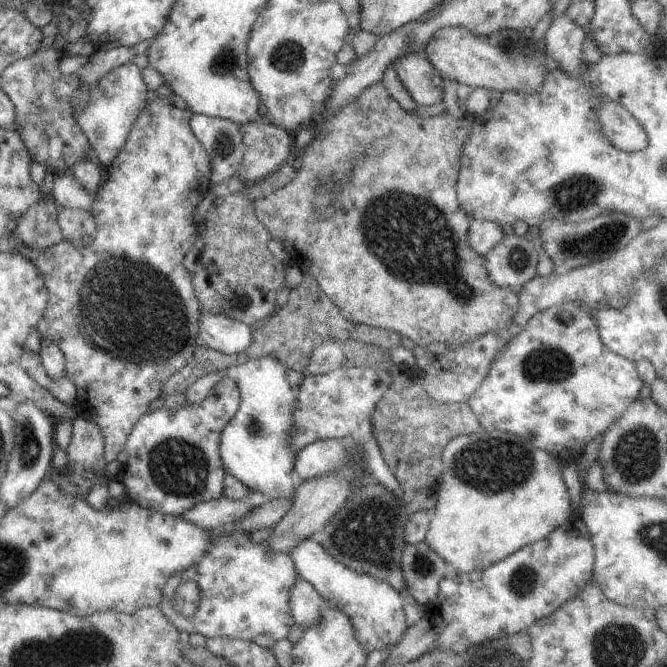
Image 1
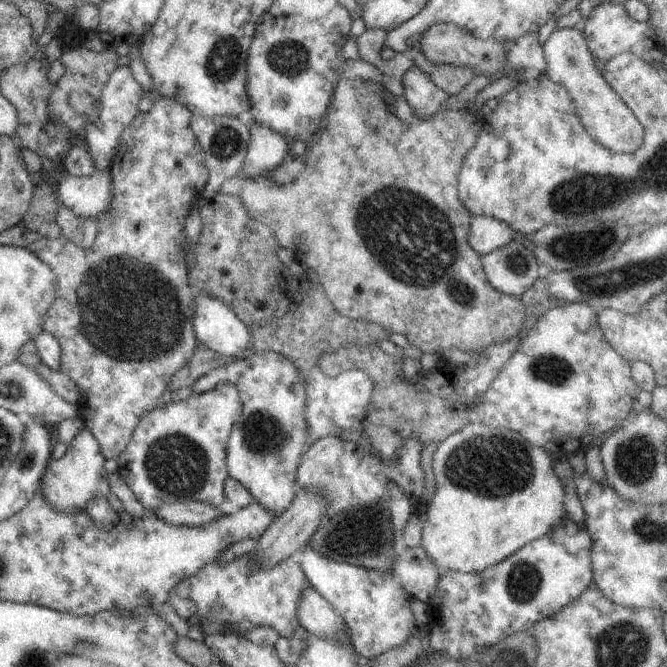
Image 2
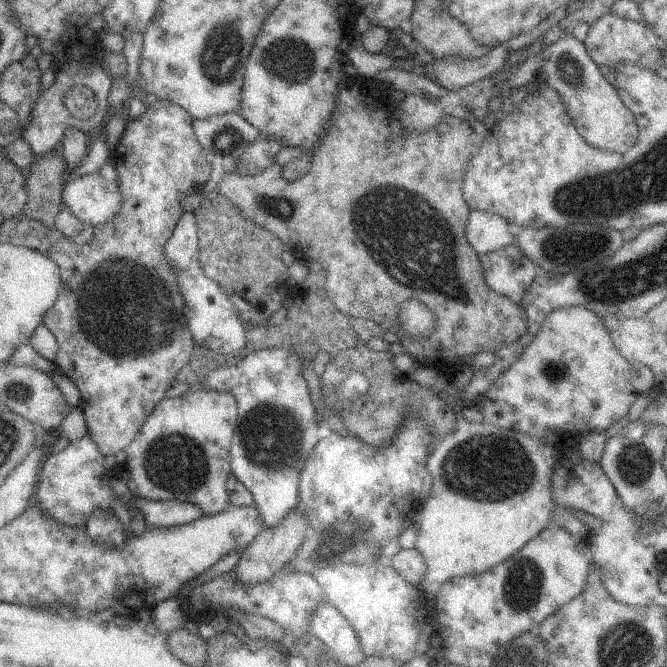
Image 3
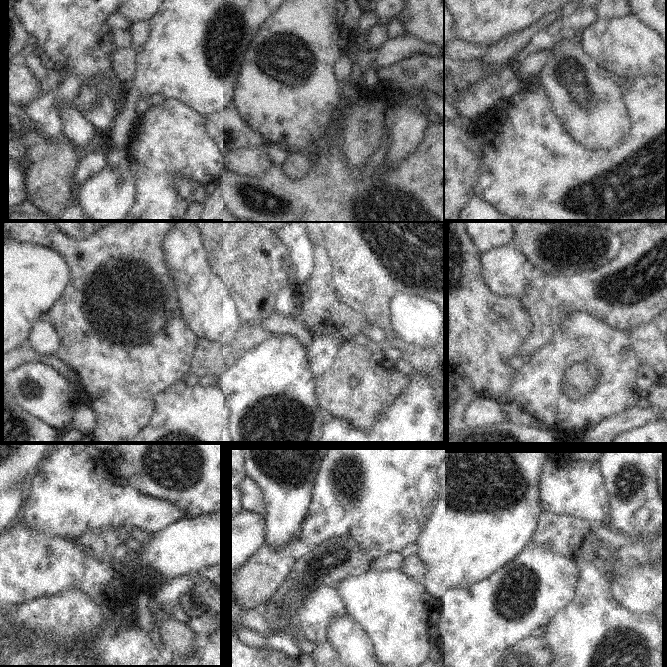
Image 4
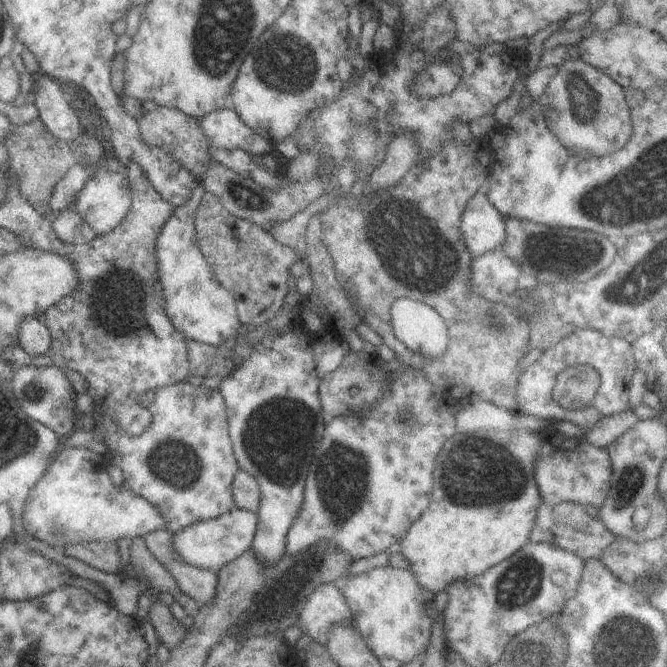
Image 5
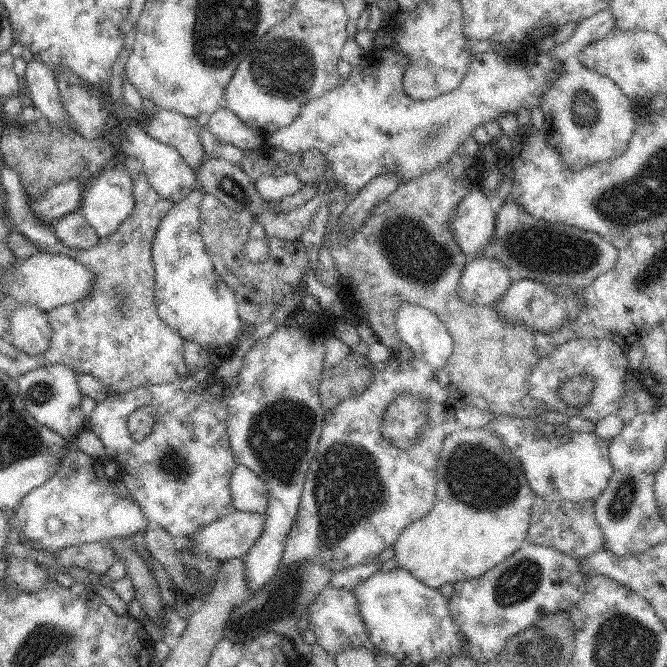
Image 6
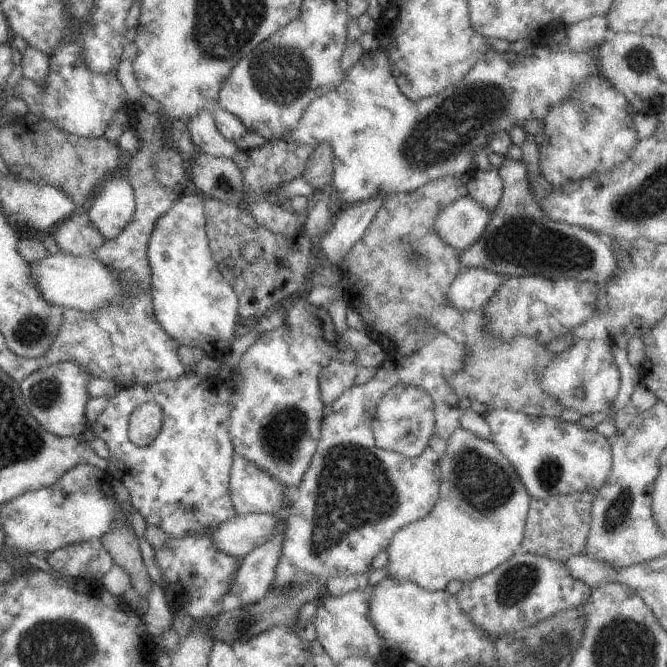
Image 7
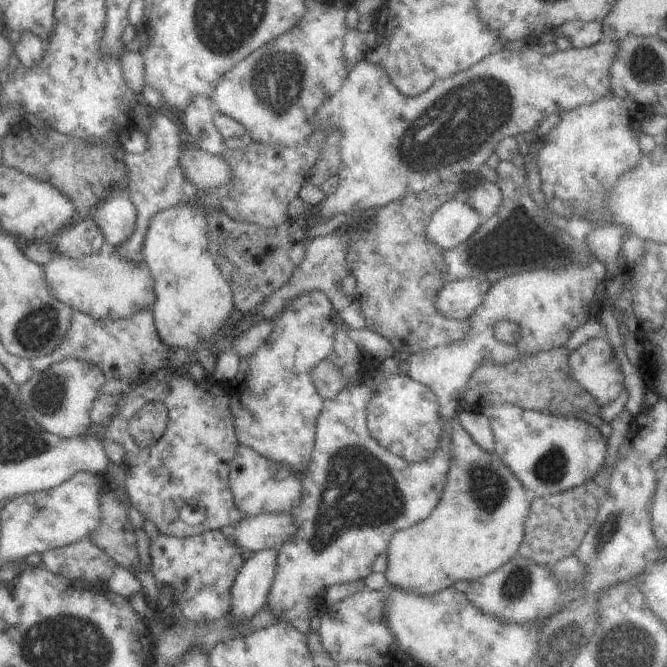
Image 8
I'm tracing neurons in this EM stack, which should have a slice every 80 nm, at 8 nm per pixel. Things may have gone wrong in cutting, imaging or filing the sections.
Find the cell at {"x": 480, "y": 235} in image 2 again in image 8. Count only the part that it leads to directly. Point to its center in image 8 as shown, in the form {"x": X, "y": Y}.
{"x": 454, "y": 222}

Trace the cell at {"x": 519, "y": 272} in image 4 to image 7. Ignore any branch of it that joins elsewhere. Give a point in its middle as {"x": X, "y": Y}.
{"x": 471, "y": 289}

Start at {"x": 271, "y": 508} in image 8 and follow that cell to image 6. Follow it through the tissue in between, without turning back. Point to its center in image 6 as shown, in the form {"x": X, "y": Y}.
{"x": 248, "y": 493}

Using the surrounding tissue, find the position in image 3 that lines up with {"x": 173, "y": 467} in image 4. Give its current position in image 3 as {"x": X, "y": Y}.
{"x": 176, "y": 469}

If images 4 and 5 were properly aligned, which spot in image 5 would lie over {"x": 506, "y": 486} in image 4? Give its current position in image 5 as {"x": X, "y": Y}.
{"x": 511, "y": 478}

